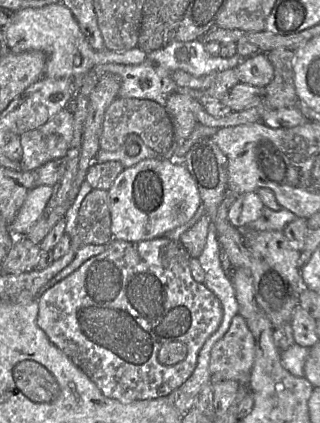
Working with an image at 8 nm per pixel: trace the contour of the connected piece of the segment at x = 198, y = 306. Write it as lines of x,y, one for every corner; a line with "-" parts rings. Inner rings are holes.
164,237
137,242
113,239
107,244
104,252
86,260
79,268
37,297
39,305
37,325
45,332
49,340
56,347
63,351
88,375
106,397
123,403
130,403
168,396
183,385
192,375
197,366
198,354
201,347
216,332
223,318
223,309
219,299
204,283
197,282
193,278
190,269
190,260
191,256
179,240
171,240
-
172,341
182,342
187,347
187,356
177,364
164,365
159,361
158,353
164,344

